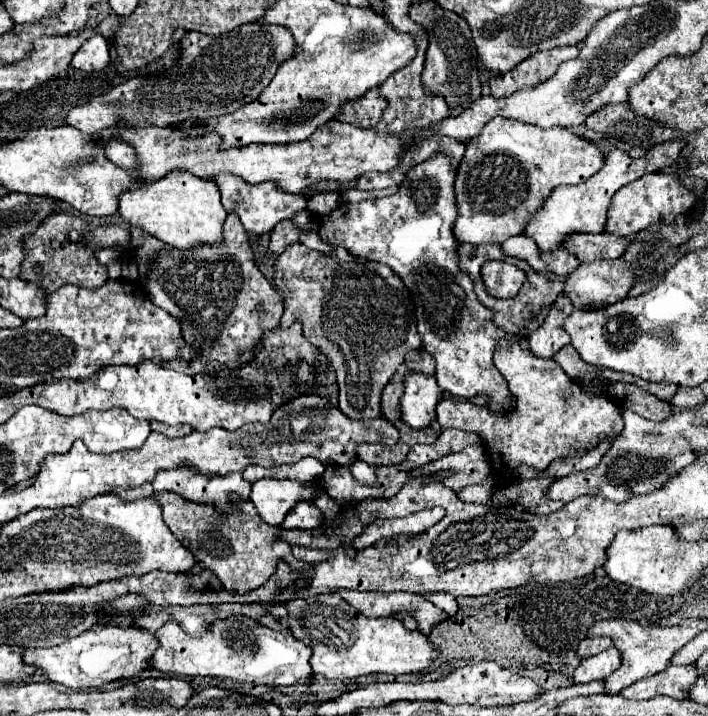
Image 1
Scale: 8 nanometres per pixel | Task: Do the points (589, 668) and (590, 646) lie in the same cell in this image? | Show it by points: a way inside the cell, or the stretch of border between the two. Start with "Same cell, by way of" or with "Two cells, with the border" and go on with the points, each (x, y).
Two cells, with the border (581, 658), (593, 657), (594, 655), (598, 655), (598, 653), (606, 651), (606, 649), (609, 649), (613, 646)

